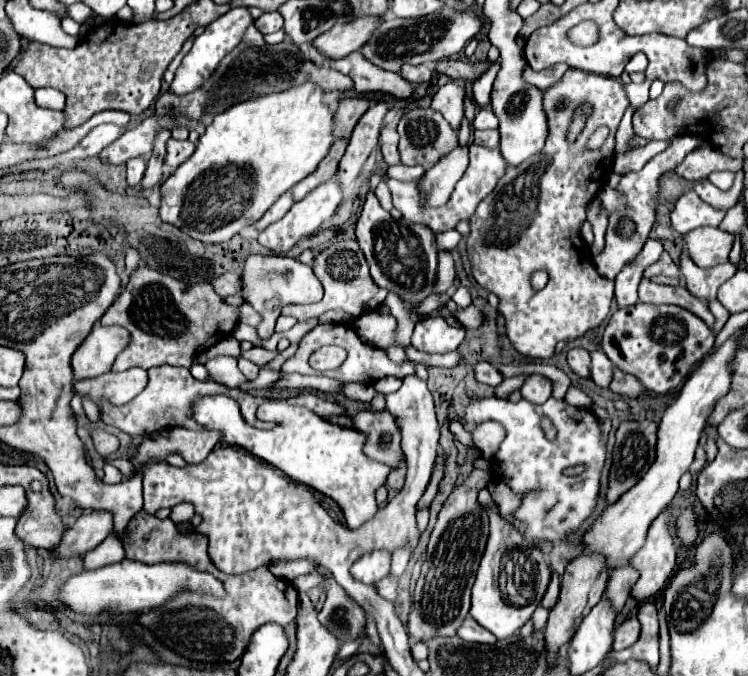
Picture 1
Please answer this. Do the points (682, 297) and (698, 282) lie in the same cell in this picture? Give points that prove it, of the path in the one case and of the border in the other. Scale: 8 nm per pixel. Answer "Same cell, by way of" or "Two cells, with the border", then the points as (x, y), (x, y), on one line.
Two cells, with the border (683, 283), (685, 287), (694, 296), (696, 296), (696, 298), (703, 300), (709, 306), (710, 312), (715, 316), (713, 329)

